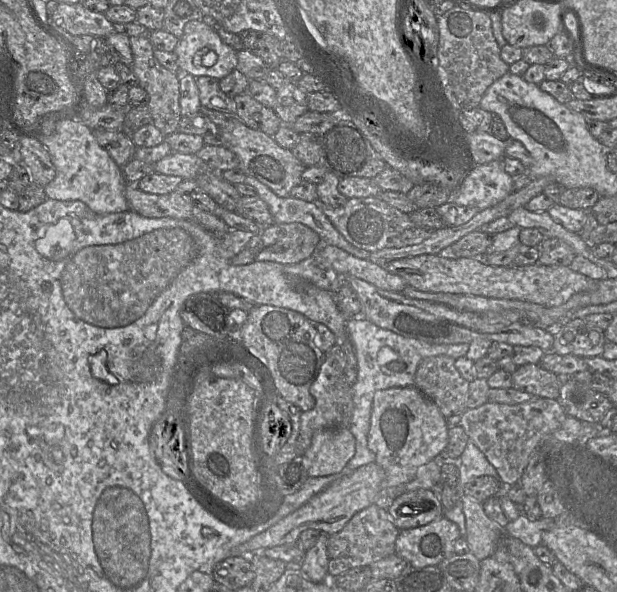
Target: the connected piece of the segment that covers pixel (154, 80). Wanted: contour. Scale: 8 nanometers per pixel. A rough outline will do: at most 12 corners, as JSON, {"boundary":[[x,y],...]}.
{"boundary":[[148,35],[130,37],[131,69],[165,137],[182,118],[179,78],[157,61]]}

